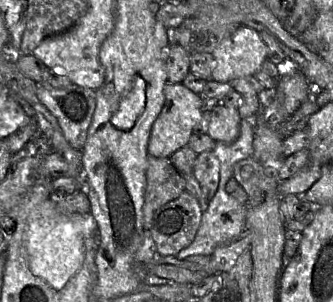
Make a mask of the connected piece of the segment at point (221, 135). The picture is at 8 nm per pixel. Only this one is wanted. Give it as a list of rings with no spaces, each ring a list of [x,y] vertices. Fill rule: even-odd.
[[[221,102],[211,111],[208,135],[216,142],[231,144],[240,136],[242,120],[237,108]]]

